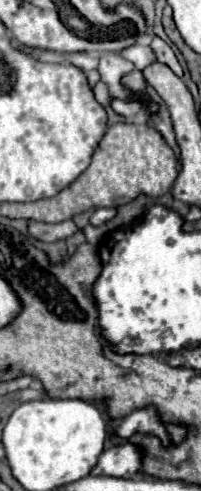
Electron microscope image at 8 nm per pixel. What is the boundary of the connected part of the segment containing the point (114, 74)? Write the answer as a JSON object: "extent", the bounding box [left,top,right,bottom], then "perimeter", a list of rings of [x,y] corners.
{"extent":[98,52,134,98],"perimeter":[[[108,52],[108,54],[102,54],[102,56],[100,56],[98,72],[100,72],[102,80],[106,82],[106,86],[108,86],[108,90],[110,90],[110,96],[114,96],[114,98],[126,96],[126,90],[124,90],[124,86],[120,84],[120,78],[122,78],[124,74],[128,74],[130,70],[134,70],[134,64],[128,62],[128,60],[124,60],[124,58],[118,56],[118,54],[110,54],[110,52]]]}

